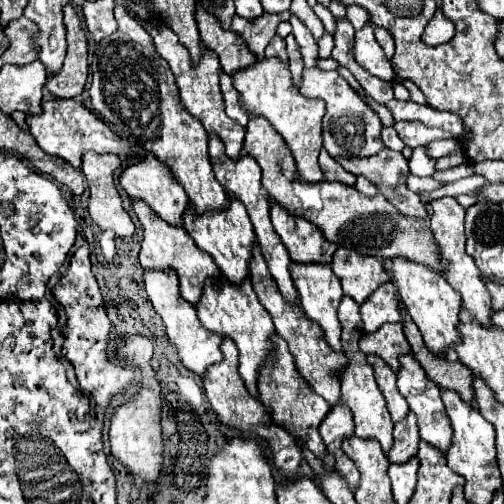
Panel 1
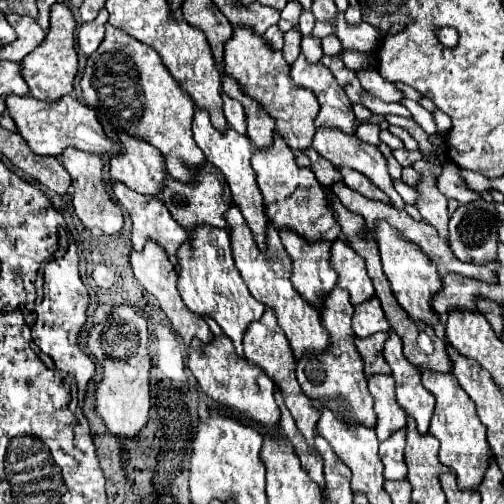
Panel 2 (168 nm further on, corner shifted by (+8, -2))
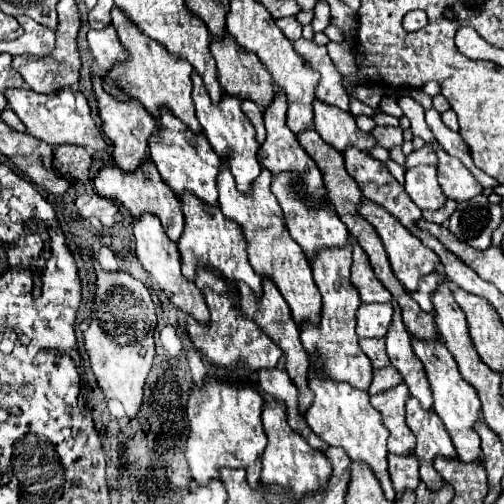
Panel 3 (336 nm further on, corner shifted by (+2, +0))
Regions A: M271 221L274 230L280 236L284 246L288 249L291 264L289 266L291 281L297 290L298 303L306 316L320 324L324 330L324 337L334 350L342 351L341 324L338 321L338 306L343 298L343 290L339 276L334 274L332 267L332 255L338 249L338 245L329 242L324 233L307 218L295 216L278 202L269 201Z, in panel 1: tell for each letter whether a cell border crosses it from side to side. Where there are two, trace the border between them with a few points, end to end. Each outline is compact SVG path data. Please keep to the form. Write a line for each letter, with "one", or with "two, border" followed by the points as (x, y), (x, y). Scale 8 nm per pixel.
A: two, border (291, 262), (323, 262), (328, 265)

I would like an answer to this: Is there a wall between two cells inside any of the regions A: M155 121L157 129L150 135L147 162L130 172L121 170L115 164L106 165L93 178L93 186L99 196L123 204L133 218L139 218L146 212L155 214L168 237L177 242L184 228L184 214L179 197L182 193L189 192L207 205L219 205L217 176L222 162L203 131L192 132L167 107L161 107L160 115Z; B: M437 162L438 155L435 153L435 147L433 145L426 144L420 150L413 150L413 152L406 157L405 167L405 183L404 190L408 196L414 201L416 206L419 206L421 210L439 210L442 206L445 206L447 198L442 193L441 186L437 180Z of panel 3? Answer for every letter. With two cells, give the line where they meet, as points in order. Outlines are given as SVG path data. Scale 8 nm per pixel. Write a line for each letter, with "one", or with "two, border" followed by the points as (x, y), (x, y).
A: two, border (150, 158), (162, 181), (178, 197)
B: two, border (436, 167), (431, 164), (418, 164), (407, 168)

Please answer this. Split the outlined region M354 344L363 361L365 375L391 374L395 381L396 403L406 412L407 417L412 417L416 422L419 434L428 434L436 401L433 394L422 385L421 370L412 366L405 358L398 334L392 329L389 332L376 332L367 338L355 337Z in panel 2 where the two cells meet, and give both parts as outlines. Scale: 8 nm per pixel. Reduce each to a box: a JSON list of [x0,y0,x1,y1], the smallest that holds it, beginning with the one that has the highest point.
[[383,329,436,434],[354,332,391,375]]

